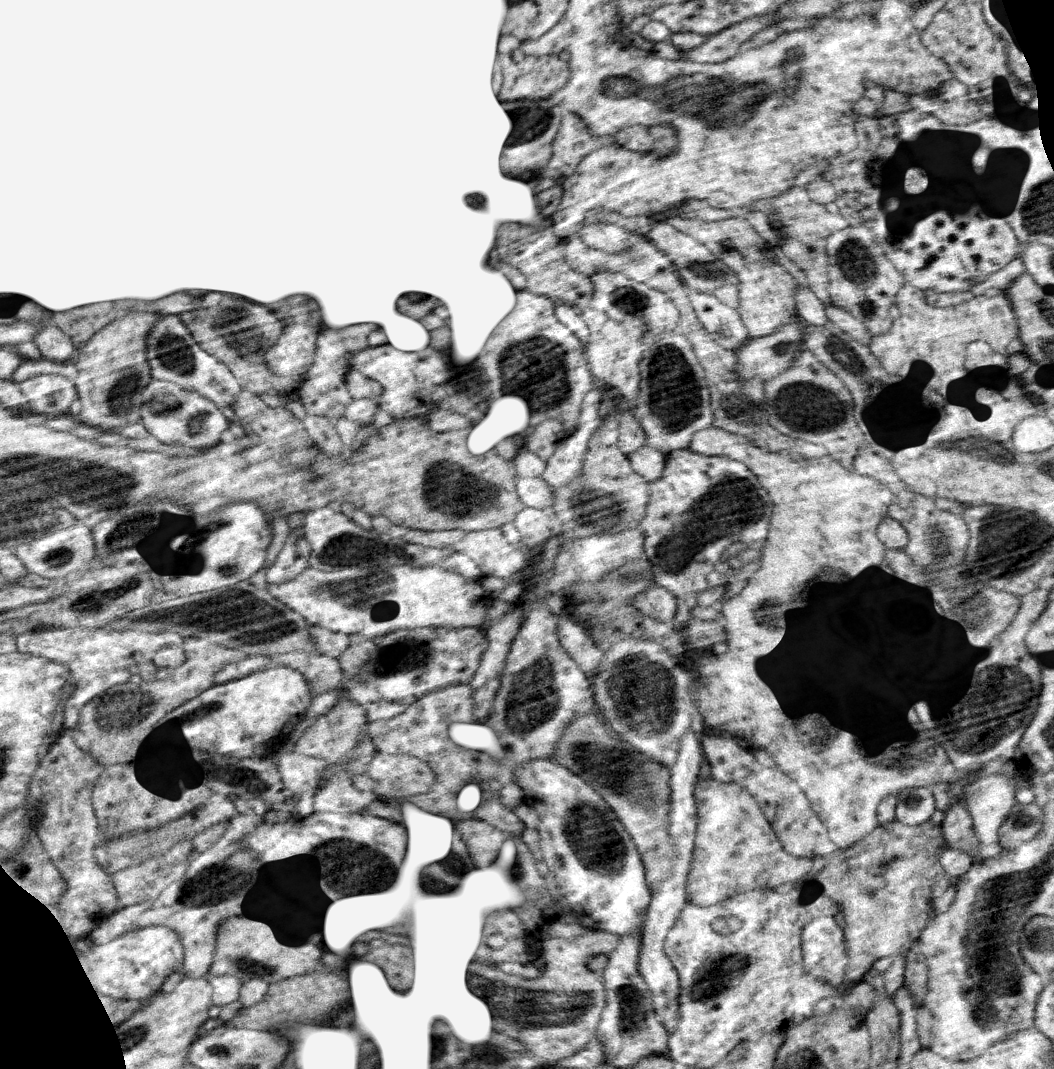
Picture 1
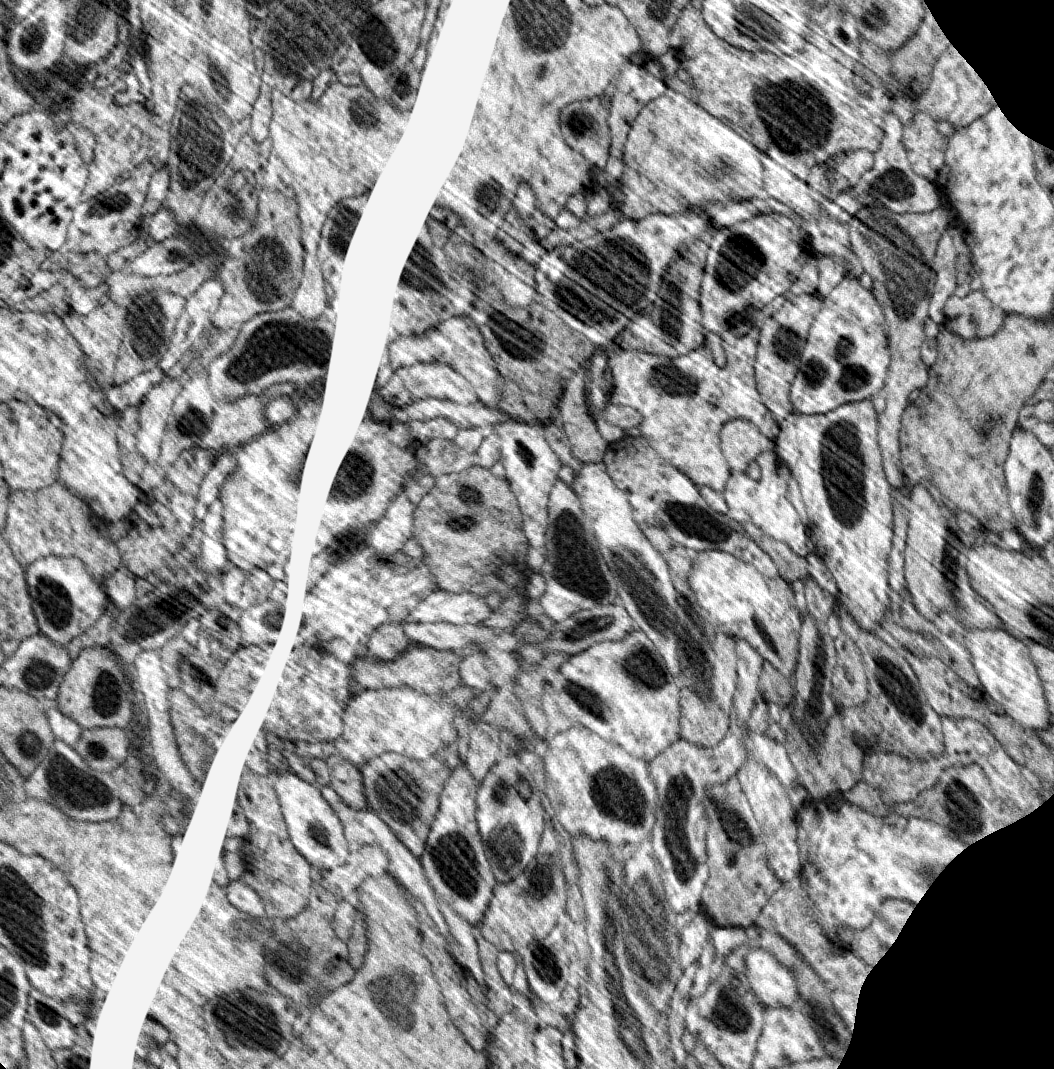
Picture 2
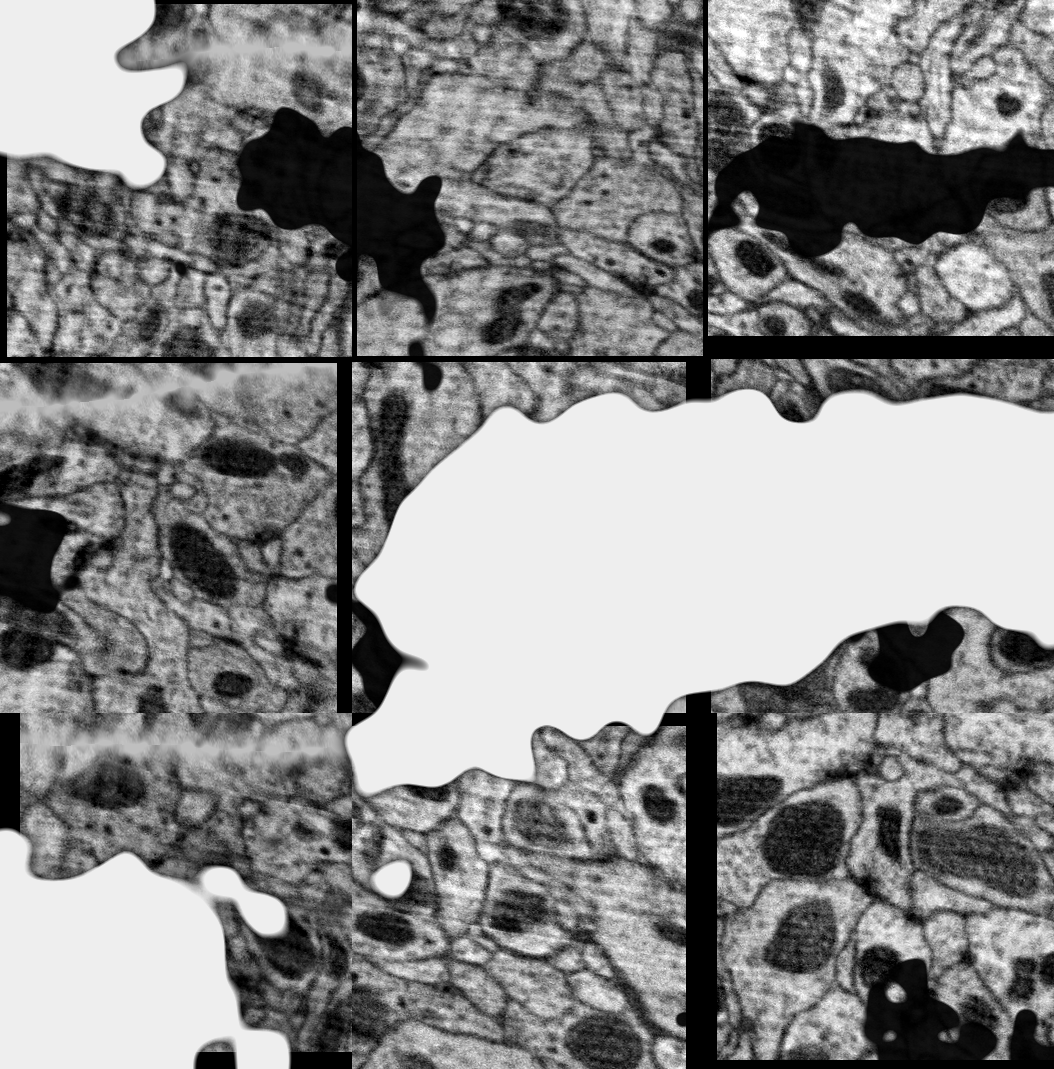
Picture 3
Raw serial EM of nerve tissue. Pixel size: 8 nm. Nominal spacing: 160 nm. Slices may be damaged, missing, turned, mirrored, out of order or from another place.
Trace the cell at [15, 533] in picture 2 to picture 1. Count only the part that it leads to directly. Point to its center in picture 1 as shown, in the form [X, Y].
[572, 144]

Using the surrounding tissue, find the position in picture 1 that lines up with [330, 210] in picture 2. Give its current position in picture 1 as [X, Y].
[768, 497]

